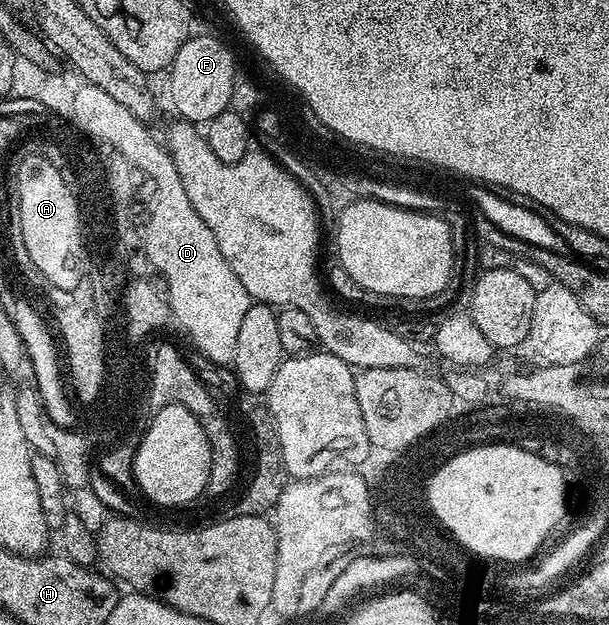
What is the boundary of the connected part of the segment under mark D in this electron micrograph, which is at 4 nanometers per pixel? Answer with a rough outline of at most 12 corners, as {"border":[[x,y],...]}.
{"border":[[87,82],[87,137],[157,191],[150,253],[174,322],[234,364],[251,294],[197,217],[162,142]]}

